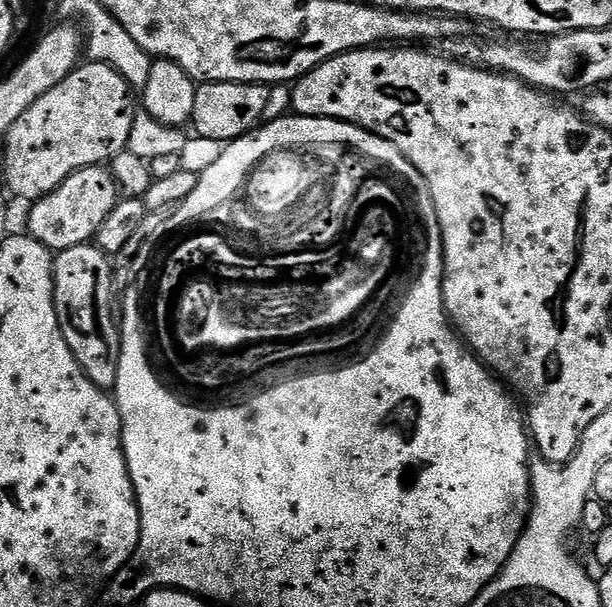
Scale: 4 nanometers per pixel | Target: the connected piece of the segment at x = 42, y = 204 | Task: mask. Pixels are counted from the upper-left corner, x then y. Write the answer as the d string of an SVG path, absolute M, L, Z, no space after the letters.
M106 167L83 168L65 178L57 190L30 205L26 231L34 240L50 248L52 253L64 252L78 244L94 241L99 235L101 224L105 218L109 218L109 210L113 210L120 199L120 190Z

